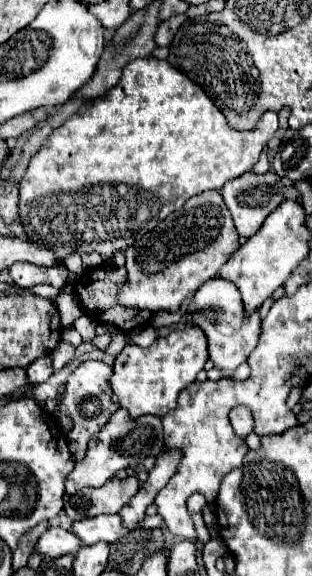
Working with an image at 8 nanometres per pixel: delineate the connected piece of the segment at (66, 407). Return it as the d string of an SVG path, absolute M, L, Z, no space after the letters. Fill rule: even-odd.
M88 359L68 377L64 399L58 403L58 409L60 409L58 415L68 415L74 419L74 427L68 435L70 449L74 455L82 455L88 439L110 419L112 413L118 411L118 407L112 403L112 397L110 397L110 391L112 391L110 383L108 383L110 375L112 375L110 365L96 361L96 359Z

